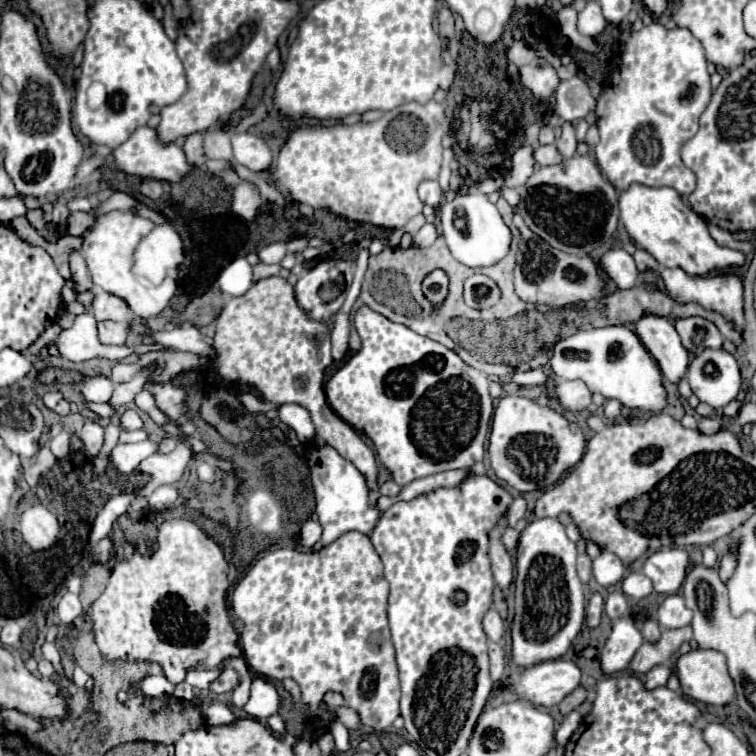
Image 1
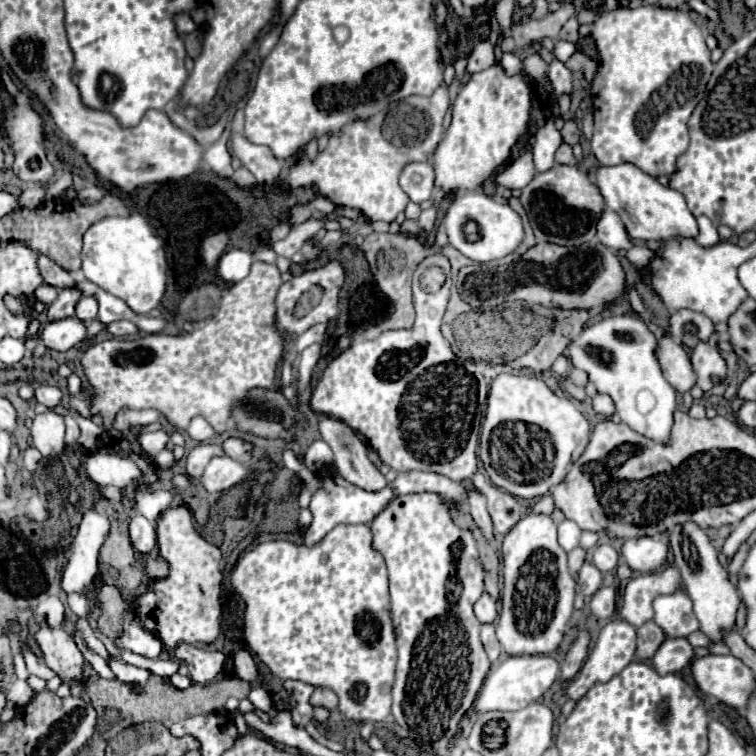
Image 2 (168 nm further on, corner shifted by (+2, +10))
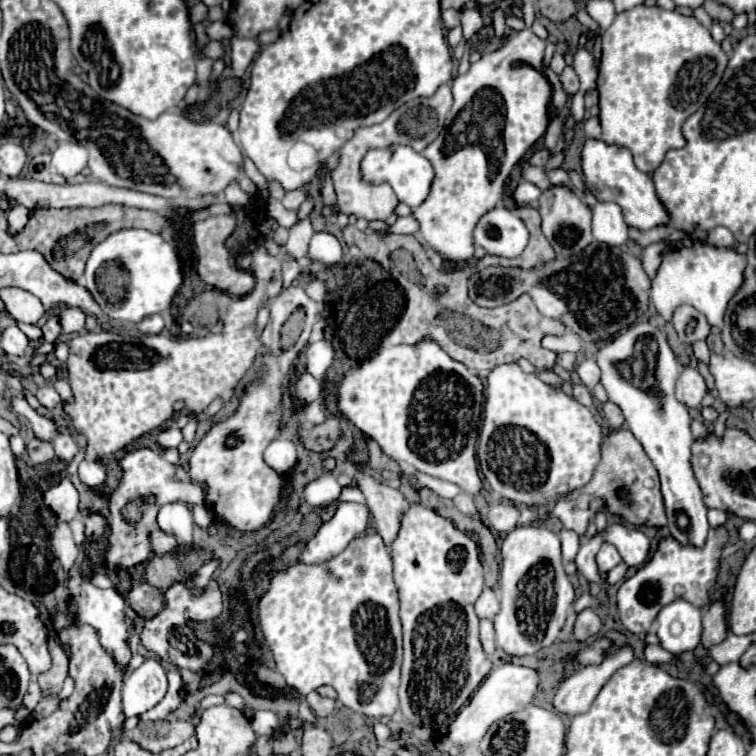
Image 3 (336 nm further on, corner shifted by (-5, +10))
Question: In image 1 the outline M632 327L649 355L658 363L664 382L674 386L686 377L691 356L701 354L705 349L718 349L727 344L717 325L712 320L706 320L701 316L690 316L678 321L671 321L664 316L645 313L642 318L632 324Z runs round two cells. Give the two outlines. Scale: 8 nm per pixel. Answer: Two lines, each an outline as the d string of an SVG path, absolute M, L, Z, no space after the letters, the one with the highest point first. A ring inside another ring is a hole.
M645 313L632 327L649 355L658 363L664 382L676 386L686 377L691 353L683 346L674 321Z
M690 316L674 323L683 346L691 356L701 354L705 349L718 349L727 344L725 337L712 320L706 320L701 316Z

